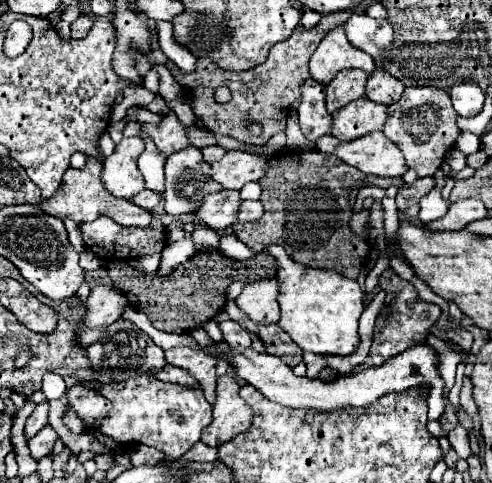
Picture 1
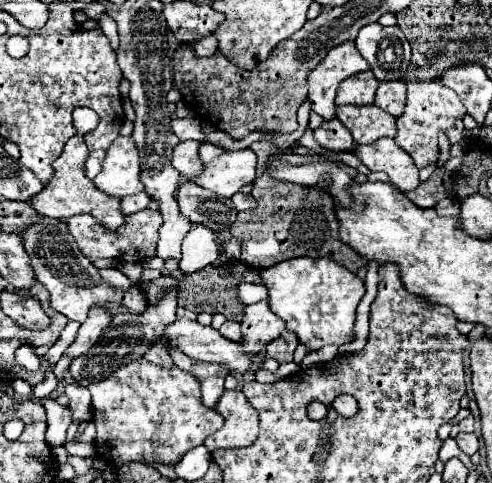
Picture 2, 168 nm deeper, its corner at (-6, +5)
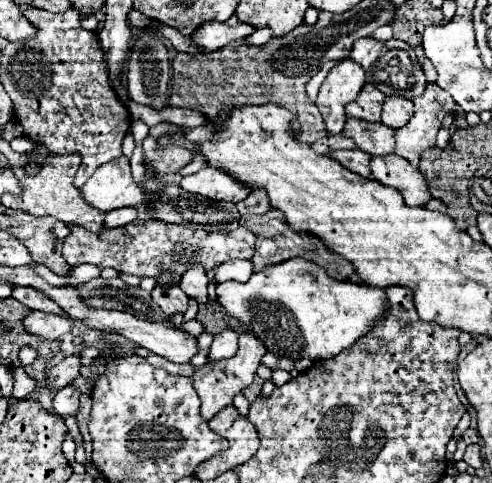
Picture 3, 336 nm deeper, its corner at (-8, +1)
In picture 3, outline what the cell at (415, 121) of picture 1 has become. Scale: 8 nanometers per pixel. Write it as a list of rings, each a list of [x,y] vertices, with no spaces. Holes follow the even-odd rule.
[[[428,84],[426,92],[420,98],[414,98],[414,116],[410,118],[410,122],[404,128],[396,130],[396,150],[394,152],[400,158],[408,160],[412,166],[418,166],[420,154],[436,144],[436,134],[442,126],[442,120],[450,112],[454,112],[454,100],[444,90],[440,90],[440,86]]]

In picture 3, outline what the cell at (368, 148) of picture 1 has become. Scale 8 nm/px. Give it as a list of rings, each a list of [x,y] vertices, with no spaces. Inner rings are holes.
[[[396,154],[374,156],[370,162],[370,168],[372,168],[374,180],[378,180],[384,186],[396,188],[404,196],[404,202],[408,206],[420,208],[420,206],[426,206],[428,200],[432,200],[426,176],[404,158]]]

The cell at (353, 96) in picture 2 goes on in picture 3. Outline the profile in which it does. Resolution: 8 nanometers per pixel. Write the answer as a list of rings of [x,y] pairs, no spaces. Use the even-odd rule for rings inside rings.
[[[366,84],[362,88],[360,96],[346,106],[346,114],[350,118],[358,118],[358,120],[366,120],[366,122],[380,122],[384,98],[386,96],[380,90],[376,90],[376,86]]]

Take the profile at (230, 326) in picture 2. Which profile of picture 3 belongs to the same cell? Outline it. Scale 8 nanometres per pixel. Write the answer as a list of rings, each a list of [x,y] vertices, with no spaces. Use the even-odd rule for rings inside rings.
[[[224,330],[218,336],[214,336],[214,342],[208,352],[208,362],[232,358],[232,354],[236,354],[236,350],[238,350],[238,334],[234,330]]]

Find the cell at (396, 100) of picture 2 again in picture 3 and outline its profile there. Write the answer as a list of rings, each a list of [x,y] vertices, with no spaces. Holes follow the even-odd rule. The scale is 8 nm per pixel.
[[[386,98],[382,110],[382,124],[388,128],[402,128],[414,114],[414,104],[406,98]]]

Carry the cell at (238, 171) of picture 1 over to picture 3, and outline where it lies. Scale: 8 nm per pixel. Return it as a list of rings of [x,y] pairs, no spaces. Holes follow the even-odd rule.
[[[202,168],[200,172],[182,178],[180,186],[186,192],[200,194],[204,198],[218,200],[218,202],[232,202],[232,204],[244,200],[250,194],[250,190],[246,190],[232,176],[214,168]]]

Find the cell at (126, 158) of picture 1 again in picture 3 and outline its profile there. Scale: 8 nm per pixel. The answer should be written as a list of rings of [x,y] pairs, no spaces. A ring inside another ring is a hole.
[[[126,156],[100,166],[82,186],[80,194],[84,202],[102,212],[126,206],[136,208],[144,202],[144,190],[132,180],[130,160]]]

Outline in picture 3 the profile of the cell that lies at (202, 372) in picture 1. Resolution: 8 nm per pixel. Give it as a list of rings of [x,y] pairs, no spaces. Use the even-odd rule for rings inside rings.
[[[240,334],[240,348],[232,358],[220,360],[220,362],[214,362],[214,364],[206,364],[206,366],[202,366],[194,372],[192,380],[194,380],[194,388],[200,396],[200,402],[202,402],[200,414],[202,414],[204,420],[210,420],[216,412],[230,406],[232,398],[254,382],[256,370],[260,366],[260,358],[264,354],[266,354],[266,348],[258,338],[254,338],[252,334]]]

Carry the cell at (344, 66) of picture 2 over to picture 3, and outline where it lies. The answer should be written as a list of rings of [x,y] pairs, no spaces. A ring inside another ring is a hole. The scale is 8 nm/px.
[[[350,58],[336,64],[326,80],[320,86],[316,106],[324,118],[328,134],[340,134],[346,122],[344,106],[348,102],[354,102],[354,98],[360,94],[362,86],[366,84],[364,70],[352,62]]]

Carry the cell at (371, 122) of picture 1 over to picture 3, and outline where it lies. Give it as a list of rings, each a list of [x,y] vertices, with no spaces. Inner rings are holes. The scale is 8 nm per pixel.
[[[348,118],[344,126],[344,136],[352,138],[358,150],[372,156],[384,156],[394,152],[394,130],[384,124]]]

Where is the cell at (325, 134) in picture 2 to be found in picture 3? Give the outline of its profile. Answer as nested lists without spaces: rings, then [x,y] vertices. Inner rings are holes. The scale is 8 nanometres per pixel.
[[[338,150],[338,152],[330,152],[330,156],[334,160],[338,160],[344,168],[348,168],[368,180],[372,178],[372,174],[370,174],[372,156],[370,154],[364,154],[362,150]]]

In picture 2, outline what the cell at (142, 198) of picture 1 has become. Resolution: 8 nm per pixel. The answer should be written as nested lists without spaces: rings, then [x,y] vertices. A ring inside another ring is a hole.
[[[138,192],[134,196],[122,198],[122,212],[124,214],[134,214],[140,210],[146,210],[152,204],[152,198],[146,192]]]

